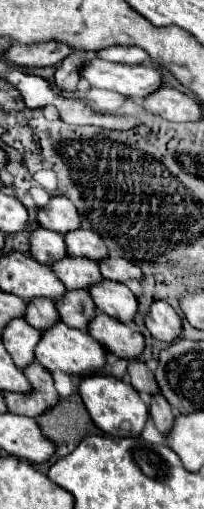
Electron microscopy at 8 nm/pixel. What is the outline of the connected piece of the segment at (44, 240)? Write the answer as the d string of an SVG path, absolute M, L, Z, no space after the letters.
M37 229L31 235L31 253L33 253L33 259L51 267L51 261L59 261L59 257L67 257L63 235L47 229Z

